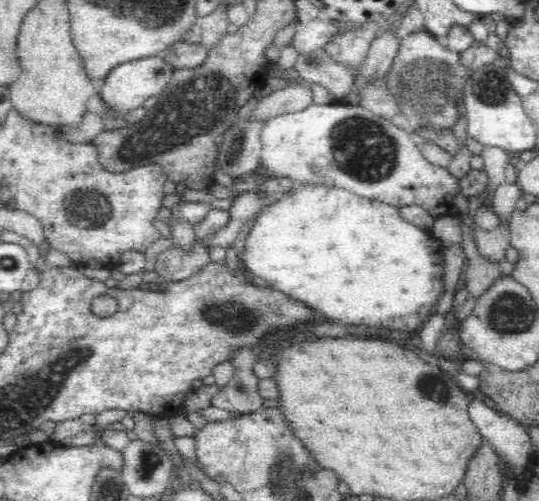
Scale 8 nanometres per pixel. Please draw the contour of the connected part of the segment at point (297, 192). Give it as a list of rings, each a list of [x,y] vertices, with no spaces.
[[[301,183],[259,212],[243,245],[240,263],[254,279],[300,300],[333,323],[417,332],[445,290],[443,248],[430,232],[402,219],[398,207],[338,187]]]

